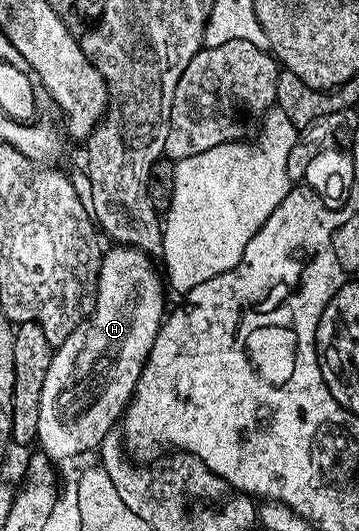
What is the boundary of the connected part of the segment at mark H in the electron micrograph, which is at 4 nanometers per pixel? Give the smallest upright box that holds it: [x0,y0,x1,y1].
[36,243,166,463]

